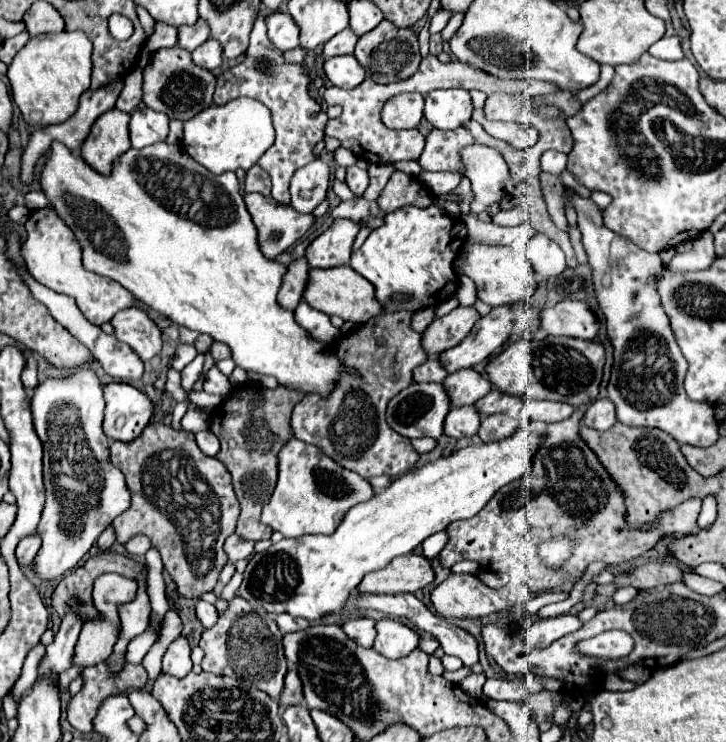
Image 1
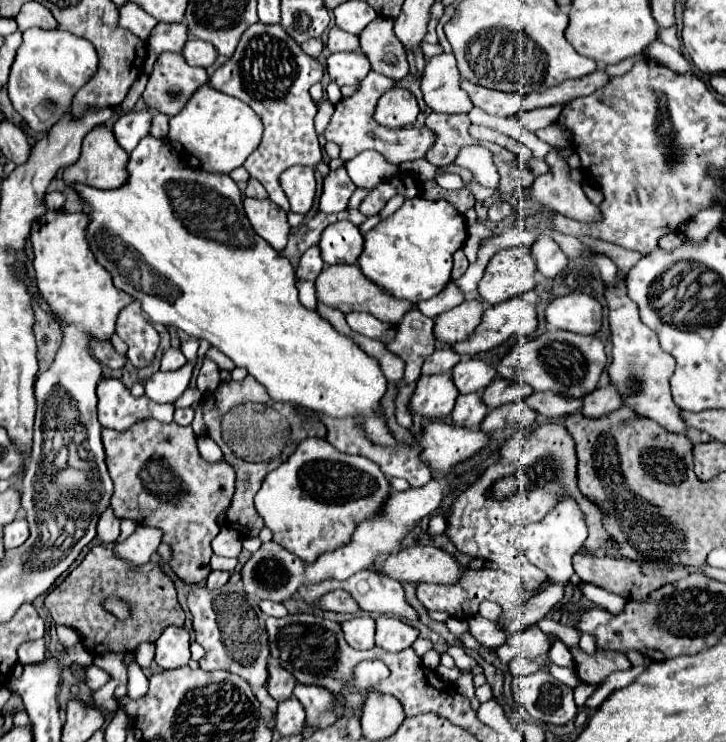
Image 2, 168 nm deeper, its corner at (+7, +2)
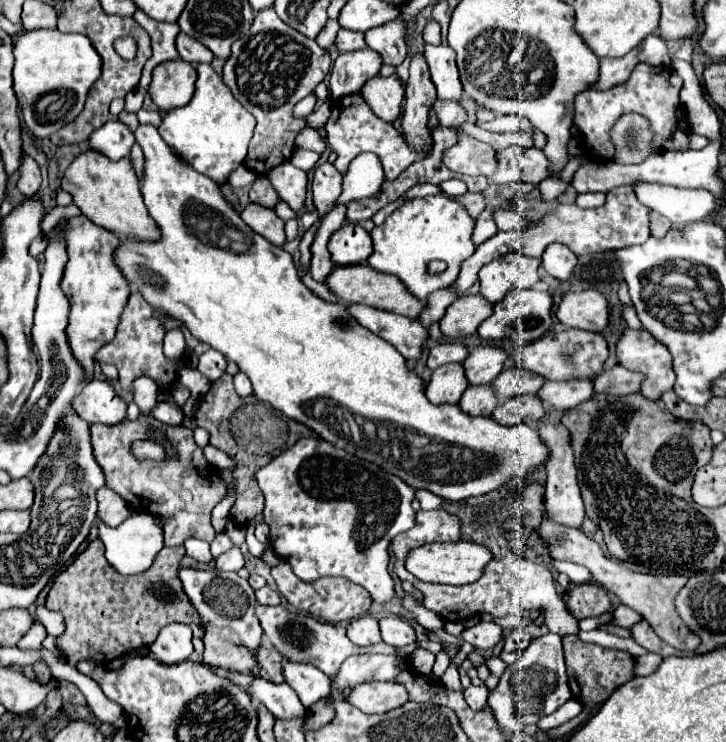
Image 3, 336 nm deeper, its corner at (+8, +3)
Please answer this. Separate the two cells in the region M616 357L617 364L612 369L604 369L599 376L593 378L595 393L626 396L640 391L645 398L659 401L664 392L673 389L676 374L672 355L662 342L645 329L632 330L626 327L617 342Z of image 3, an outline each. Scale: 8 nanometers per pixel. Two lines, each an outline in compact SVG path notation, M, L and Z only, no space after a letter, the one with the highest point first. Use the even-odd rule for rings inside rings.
M626 327L622 337L618 340L616 346L617 363L627 368L627 370L643 373L643 380L640 393L650 400L659 401L662 394L673 389L676 381L676 374L673 369L673 358L668 348L656 340L656 337L645 329L632 330Z
M617 363L612 369L604 369L596 378L593 378L595 393L603 395L626 396L640 391L645 376L643 373L627 370L624 366Z

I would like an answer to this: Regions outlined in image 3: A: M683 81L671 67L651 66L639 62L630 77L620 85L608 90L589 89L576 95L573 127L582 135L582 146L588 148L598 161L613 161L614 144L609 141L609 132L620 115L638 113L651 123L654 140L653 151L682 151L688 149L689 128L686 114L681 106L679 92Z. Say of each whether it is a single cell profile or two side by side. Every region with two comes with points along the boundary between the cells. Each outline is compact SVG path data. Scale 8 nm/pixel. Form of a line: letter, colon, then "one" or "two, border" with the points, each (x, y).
A: one

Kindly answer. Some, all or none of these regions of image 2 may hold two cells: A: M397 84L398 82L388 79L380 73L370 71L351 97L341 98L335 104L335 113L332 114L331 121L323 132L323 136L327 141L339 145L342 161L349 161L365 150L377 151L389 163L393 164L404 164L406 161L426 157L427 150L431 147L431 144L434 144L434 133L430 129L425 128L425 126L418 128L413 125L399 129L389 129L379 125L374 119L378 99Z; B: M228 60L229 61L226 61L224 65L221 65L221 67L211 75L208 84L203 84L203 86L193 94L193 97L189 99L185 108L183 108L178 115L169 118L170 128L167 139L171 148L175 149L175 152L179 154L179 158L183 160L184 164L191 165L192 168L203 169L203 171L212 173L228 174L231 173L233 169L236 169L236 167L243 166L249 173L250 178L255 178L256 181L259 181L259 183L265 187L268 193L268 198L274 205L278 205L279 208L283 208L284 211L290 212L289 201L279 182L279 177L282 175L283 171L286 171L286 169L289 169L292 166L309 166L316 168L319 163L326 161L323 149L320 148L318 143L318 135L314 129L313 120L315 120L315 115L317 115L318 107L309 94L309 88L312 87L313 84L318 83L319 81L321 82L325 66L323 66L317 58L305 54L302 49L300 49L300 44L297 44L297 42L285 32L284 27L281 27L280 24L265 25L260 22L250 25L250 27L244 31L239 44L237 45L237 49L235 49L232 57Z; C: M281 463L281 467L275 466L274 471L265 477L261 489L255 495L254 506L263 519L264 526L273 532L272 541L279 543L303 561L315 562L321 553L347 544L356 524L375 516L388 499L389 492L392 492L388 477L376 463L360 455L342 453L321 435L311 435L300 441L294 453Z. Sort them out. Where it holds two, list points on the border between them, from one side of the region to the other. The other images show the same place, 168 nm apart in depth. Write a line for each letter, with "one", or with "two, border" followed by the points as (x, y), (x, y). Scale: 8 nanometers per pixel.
A: one
B: two, border (207, 84), (246, 102), (263, 125), (259, 144), (246, 157), (243, 165)
C: one

